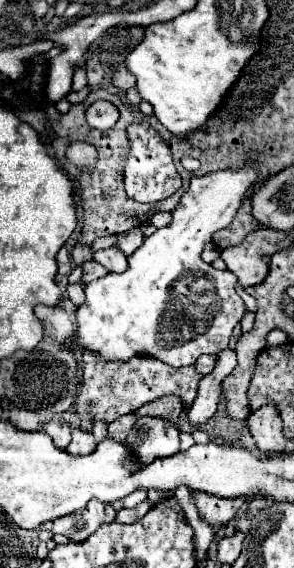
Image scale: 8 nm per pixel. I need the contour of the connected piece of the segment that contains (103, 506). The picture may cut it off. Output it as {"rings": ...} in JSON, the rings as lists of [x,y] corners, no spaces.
{"rings":[[[91,499],[83,511],[71,513],[67,517],[59,517],[53,521],[53,533],[65,535],[69,541],[85,541],[89,535],[93,535],[101,525],[115,521],[115,509],[107,503],[101,503],[97,499]]]}

